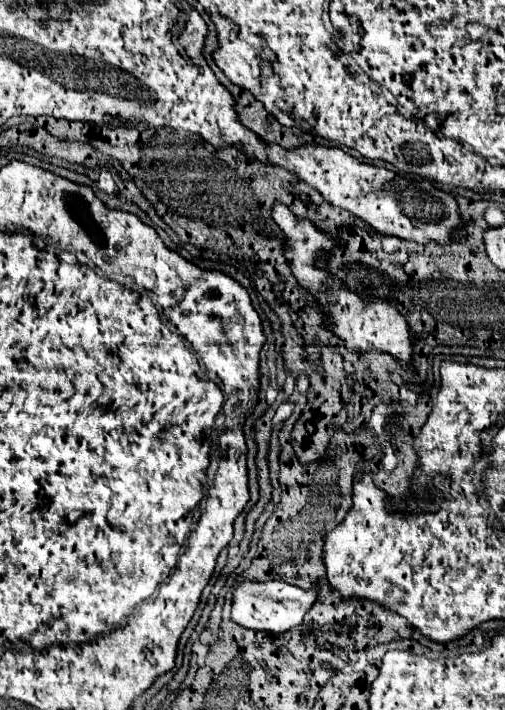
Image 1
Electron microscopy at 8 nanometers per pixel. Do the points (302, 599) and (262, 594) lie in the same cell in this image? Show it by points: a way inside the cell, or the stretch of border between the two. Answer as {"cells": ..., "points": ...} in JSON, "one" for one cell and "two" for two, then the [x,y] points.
{"cells":"one","points":[[289,595]]}

